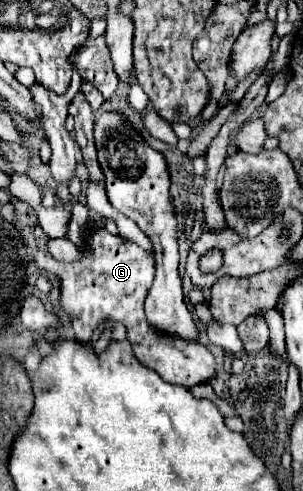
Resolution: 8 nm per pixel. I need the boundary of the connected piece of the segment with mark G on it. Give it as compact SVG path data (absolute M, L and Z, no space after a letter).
M88 224L80 246L82 258L76 262L60 262L44 250L34 252L34 264L60 280L60 308L70 316L78 342L90 342L94 328L102 320L120 322L128 330L128 340L142 364L154 368L166 382L180 386L212 384L216 380L216 360L212 352L194 342L182 342L166 334L150 330L144 314L144 298L154 280L154 258L150 258L136 242L114 236L100 226Z

